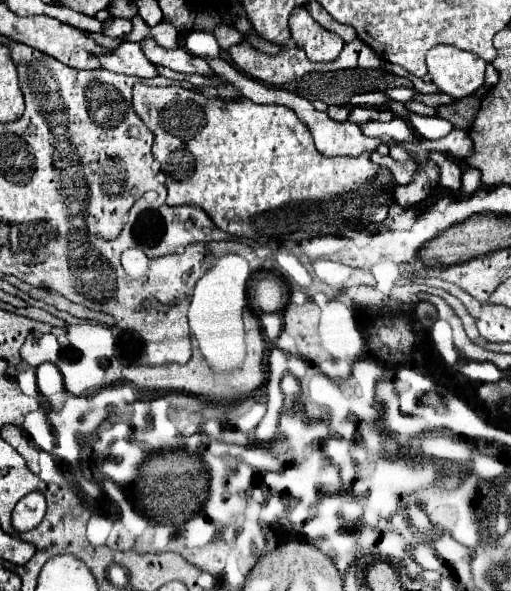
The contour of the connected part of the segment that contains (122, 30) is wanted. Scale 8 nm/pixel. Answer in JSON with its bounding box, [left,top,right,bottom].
[104,18,132,38]

